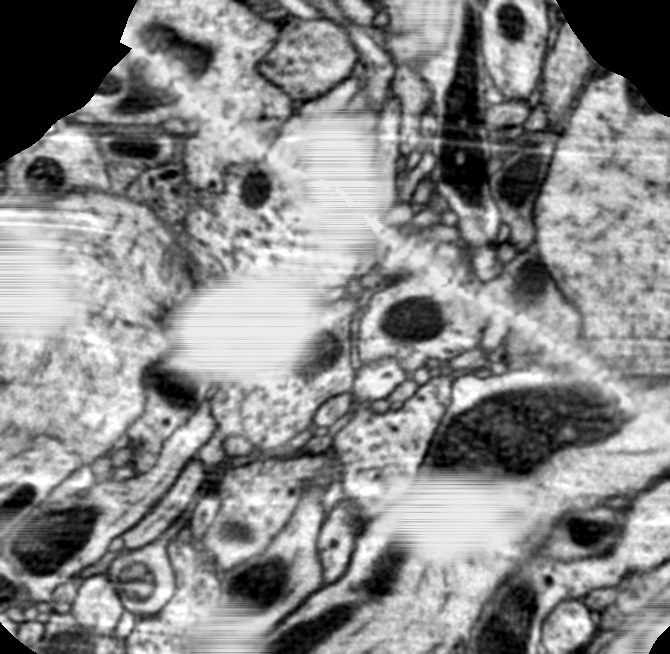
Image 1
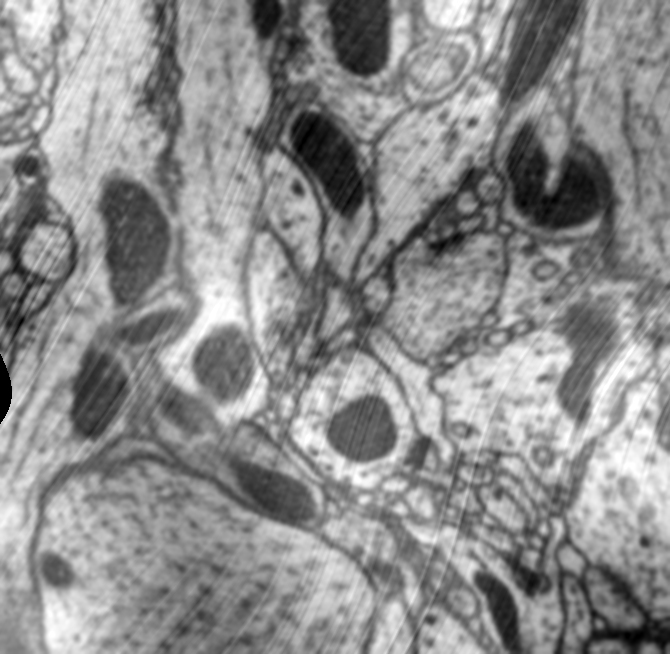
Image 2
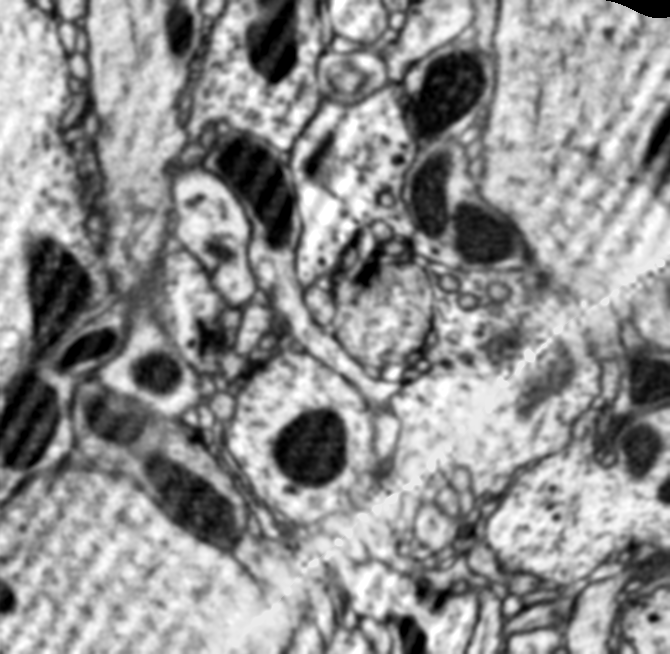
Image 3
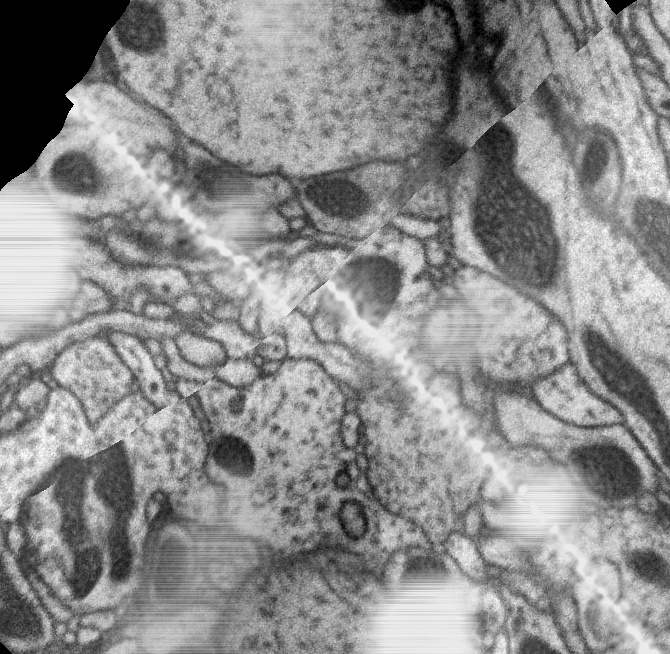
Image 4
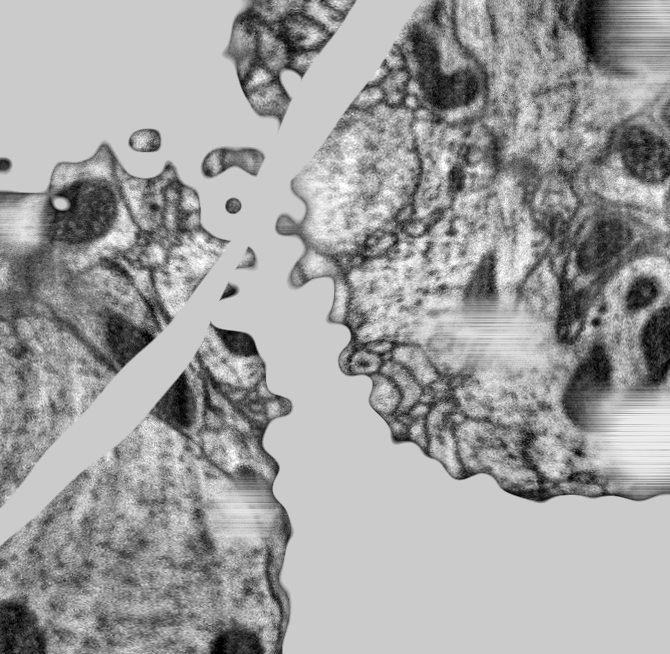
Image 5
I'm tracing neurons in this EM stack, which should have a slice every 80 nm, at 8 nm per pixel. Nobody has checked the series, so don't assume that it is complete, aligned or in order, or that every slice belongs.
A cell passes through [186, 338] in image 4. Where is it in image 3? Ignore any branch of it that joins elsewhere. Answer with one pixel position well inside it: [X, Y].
[429, 524]

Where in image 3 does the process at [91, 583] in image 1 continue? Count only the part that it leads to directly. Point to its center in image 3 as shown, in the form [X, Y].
[356, 14]

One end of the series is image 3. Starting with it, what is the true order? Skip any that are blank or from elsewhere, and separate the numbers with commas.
3, 2, 5, 4, 1

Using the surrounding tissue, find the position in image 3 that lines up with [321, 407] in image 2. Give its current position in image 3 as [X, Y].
[265, 416]

